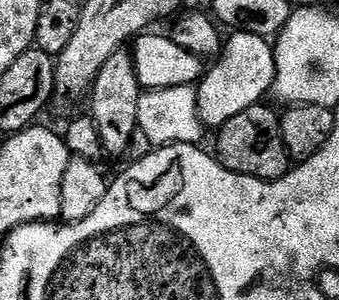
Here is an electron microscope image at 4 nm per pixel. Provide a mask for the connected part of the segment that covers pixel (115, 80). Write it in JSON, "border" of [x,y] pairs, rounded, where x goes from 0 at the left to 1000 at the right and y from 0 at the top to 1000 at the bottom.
{"border":[[[354,163],[330,187],[319,187],[319,200],[307,200],[307,227],[295,227],[283,267],[260,303],[260,330],[265,327],[260,387],[283,413],[289,463],[298,467],[301,497],[316,517],[366,510],[381,493],[395,447],[401,460],[410,443],[407,377],[413,320],[422,307],[407,280],[392,177]]]}

